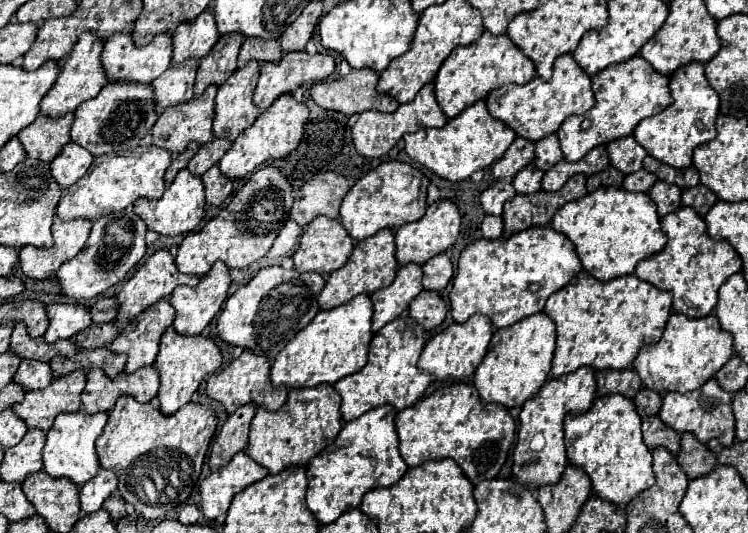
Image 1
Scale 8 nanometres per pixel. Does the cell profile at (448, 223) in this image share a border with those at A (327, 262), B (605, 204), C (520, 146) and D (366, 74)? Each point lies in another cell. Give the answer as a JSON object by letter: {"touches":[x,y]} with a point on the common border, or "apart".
{"A":"apart","B":"apart","C":"apart","D":"apart"}

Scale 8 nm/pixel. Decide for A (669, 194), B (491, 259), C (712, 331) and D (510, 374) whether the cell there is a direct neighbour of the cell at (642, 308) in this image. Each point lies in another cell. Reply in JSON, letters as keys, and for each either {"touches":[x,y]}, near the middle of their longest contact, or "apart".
{"A":"apart","B":{"touches":[559,288]},"C":{"touches":[654,341]},"D":{"touches":[555,339]}}

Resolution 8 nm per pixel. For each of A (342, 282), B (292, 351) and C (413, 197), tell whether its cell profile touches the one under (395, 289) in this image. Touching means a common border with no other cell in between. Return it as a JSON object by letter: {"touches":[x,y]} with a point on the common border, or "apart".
{"A":{"touches":[387,284]},"B":{"touches":[372,313]},"C":"apart"}

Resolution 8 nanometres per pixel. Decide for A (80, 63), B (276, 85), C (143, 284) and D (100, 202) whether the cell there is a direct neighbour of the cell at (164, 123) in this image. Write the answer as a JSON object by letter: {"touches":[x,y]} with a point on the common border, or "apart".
{"A":"apart","B":"apart","C":"apart","D":{"touches":[161,147]}}

